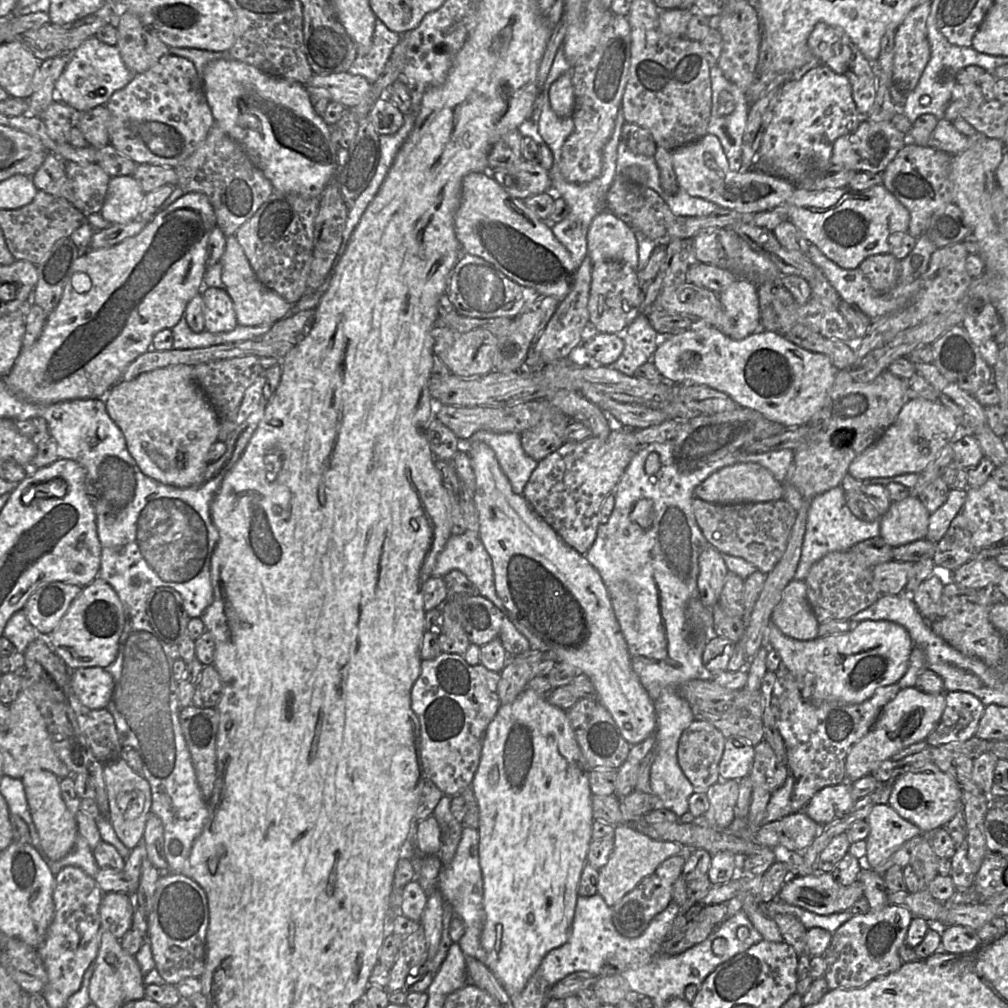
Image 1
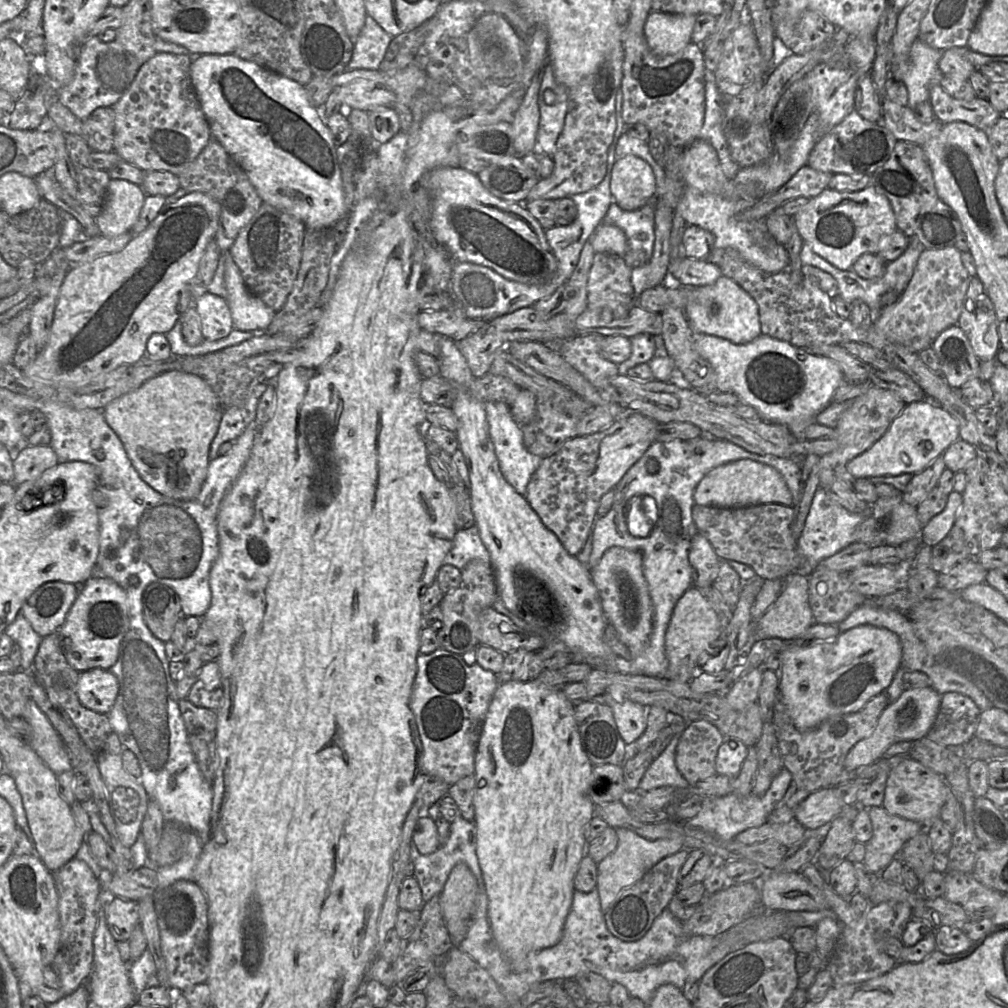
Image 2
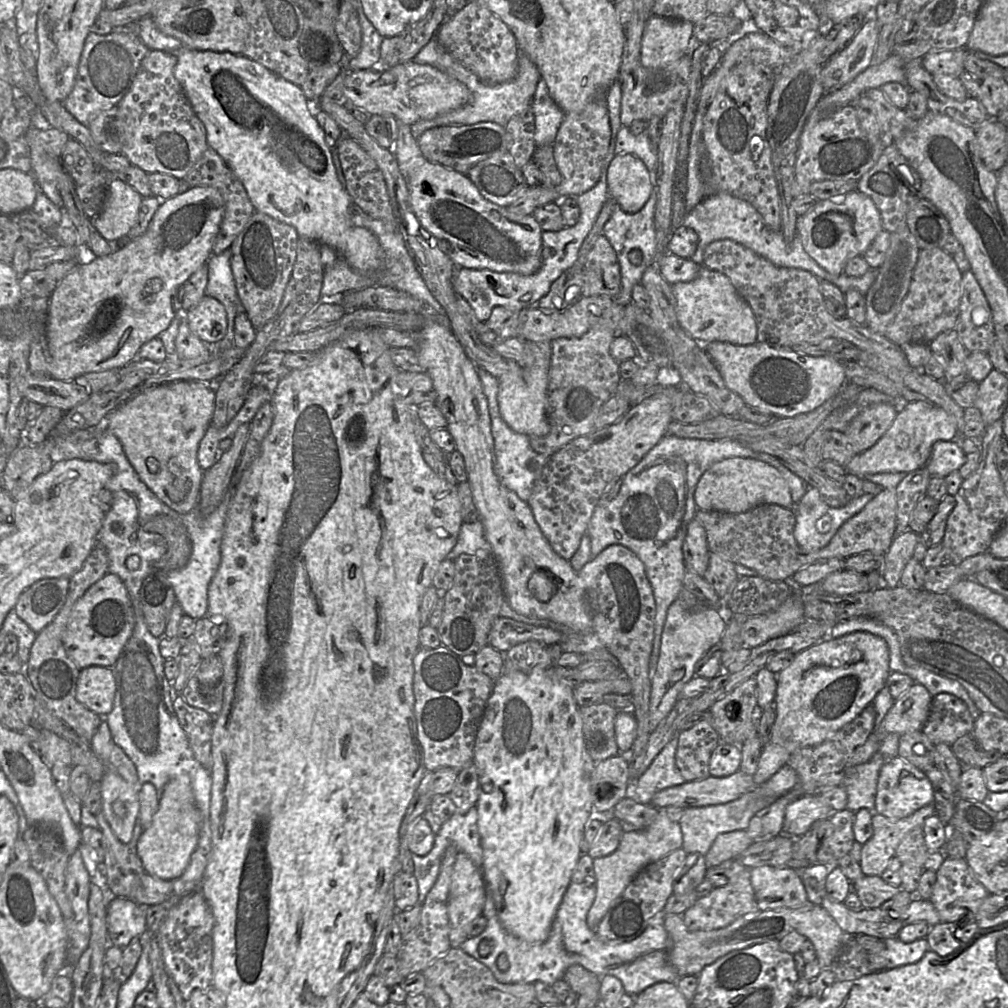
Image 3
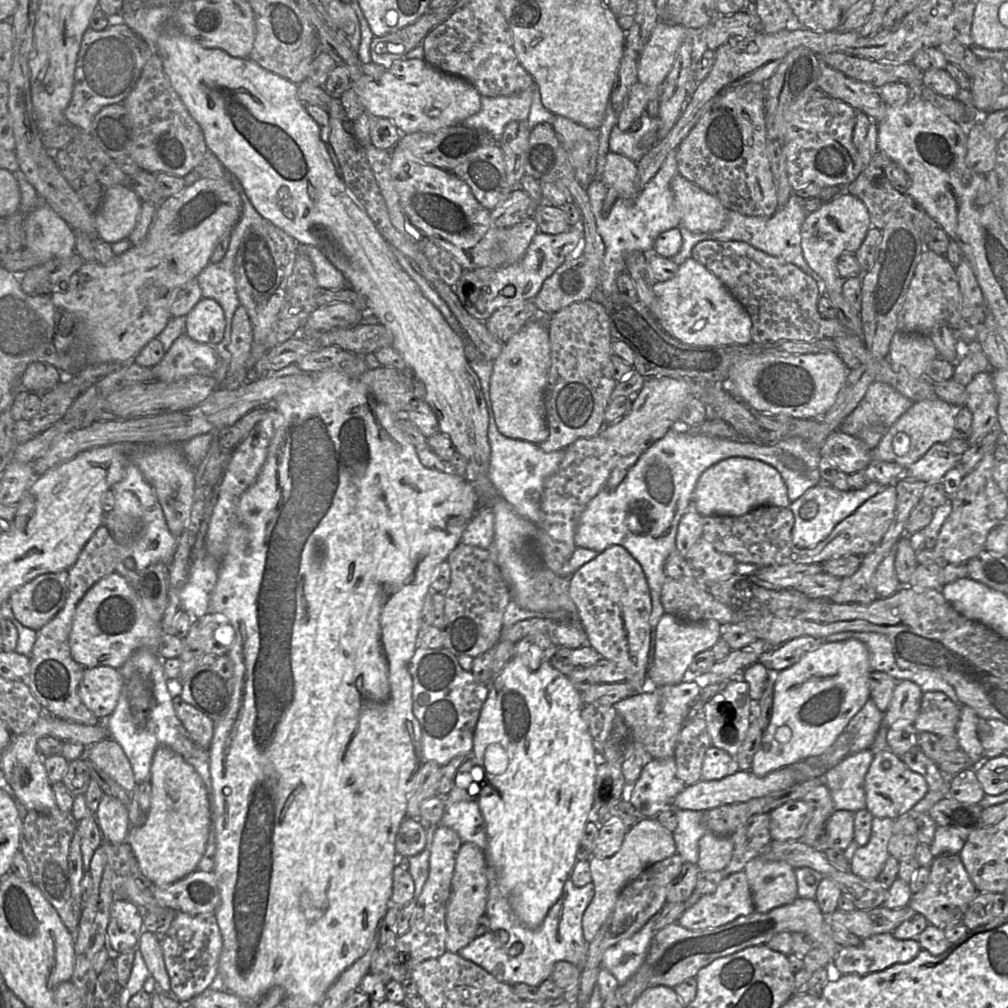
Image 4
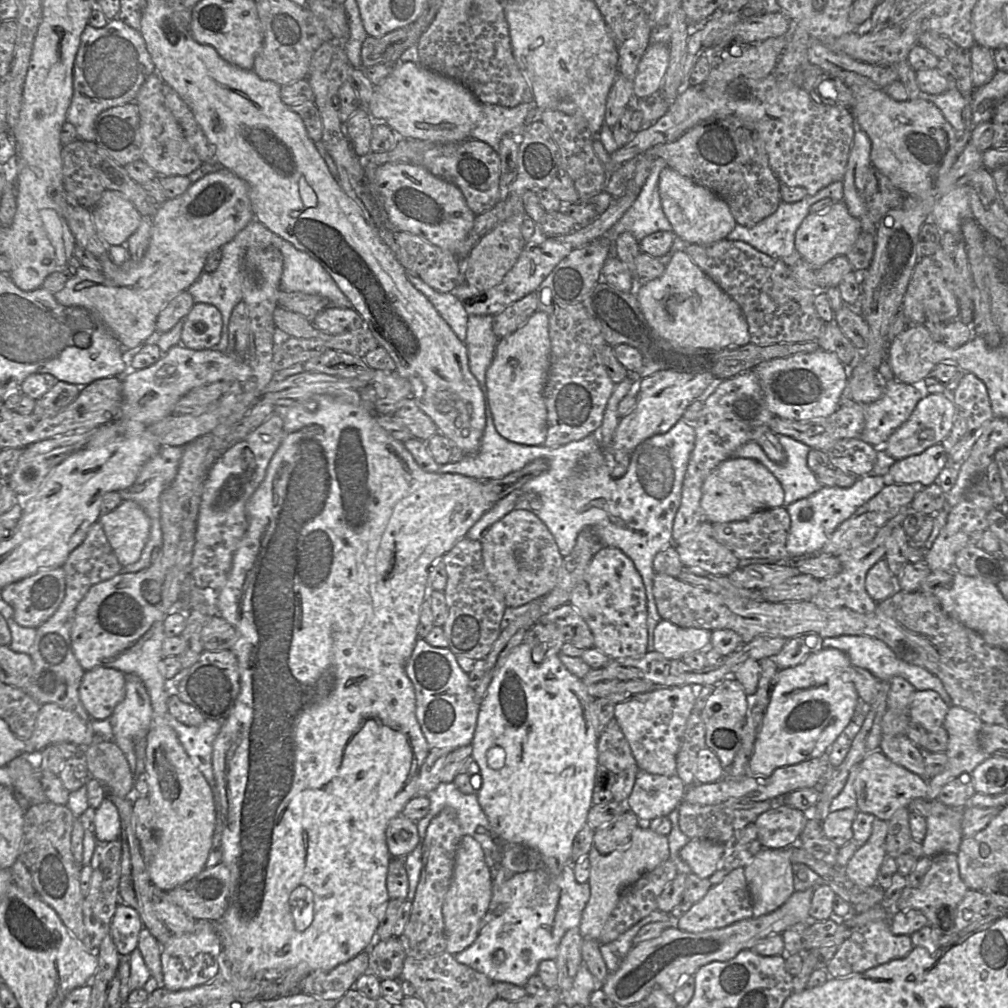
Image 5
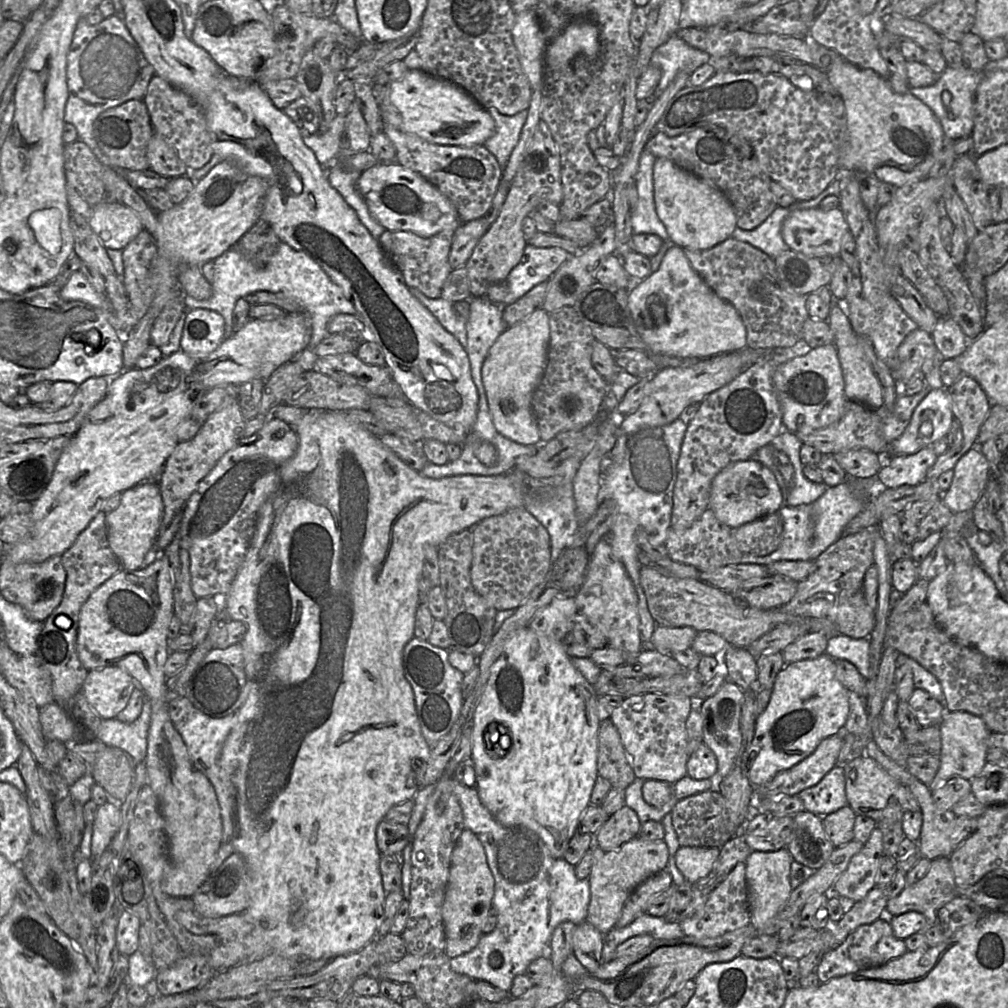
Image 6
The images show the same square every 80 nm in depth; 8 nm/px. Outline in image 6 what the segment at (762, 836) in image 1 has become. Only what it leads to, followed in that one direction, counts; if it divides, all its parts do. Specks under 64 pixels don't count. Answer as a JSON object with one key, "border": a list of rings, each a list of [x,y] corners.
{"border":[[[681,846],[675,854],[675,863],[689,883],[707,876],[720,854],[717,847]]]}

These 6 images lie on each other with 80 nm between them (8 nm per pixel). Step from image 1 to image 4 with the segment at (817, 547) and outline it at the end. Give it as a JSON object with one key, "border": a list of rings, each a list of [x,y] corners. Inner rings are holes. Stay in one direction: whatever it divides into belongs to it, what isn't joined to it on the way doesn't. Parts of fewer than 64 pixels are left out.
{"border":[[[869,481],[863,489],[850,489],[848,491],[838,490],[829,483],[820,483],[808,489],[802,496],[789,505],[789,509],[794,515],[794,525],[792,528],[793,544],[798,548],[813,548],[826,539],[839,522],[855,512],[860,505],[880,492],[884,487],[886,486]],[[808,501],[815,501],[817,503],[818,512],[811,520],[804,520],[800,517],[799,510]]]}

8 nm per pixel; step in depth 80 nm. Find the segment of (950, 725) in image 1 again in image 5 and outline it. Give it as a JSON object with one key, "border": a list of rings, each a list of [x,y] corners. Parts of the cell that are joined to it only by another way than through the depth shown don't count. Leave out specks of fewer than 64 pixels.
{"border":[[[916,690],[910,700],[909,719],[920,724],[927,732],[943,727],[950,706],[934,690]]]}

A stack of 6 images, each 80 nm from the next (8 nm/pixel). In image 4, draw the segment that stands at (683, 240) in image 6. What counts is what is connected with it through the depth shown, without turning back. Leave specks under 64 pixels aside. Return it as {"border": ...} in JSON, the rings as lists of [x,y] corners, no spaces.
{"border":[[[680,174],[672,178],[670,186],[680,212],[681,227],[692,233],[713,233],[724,228],[728,209],[717,197]]]}

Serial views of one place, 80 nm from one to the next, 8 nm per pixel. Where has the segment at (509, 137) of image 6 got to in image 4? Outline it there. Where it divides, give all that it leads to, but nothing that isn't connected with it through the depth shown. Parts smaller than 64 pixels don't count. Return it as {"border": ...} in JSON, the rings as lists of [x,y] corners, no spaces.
{"border":[[[533,87],[512,96],[481,96],[481,109],[458,125],[483,128],[500,142],[506,125],[511,121],[527,120],[533,98]]]}

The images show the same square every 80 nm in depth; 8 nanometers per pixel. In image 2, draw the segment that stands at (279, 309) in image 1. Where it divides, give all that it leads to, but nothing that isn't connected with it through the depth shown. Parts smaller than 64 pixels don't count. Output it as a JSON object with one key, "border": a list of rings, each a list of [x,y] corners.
{"border":[[[229,251],[224,253],[224,282],[233,326],[240,331],[264,332],[276,312],[247,289]]]}

